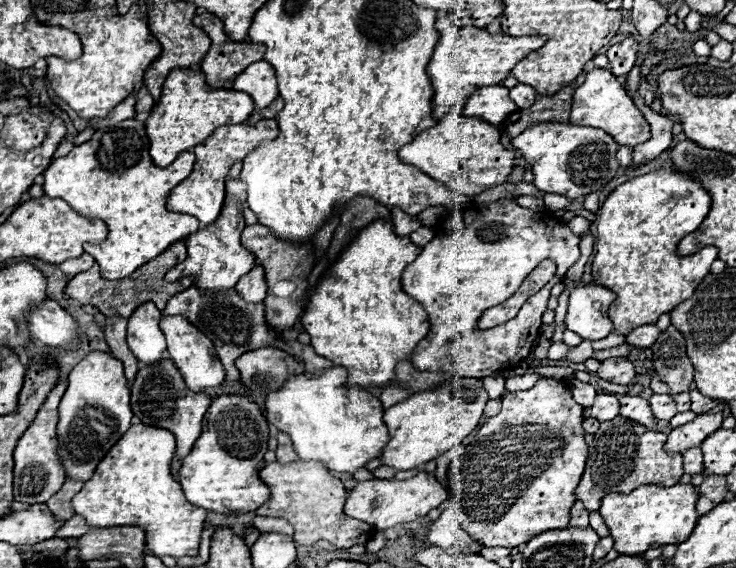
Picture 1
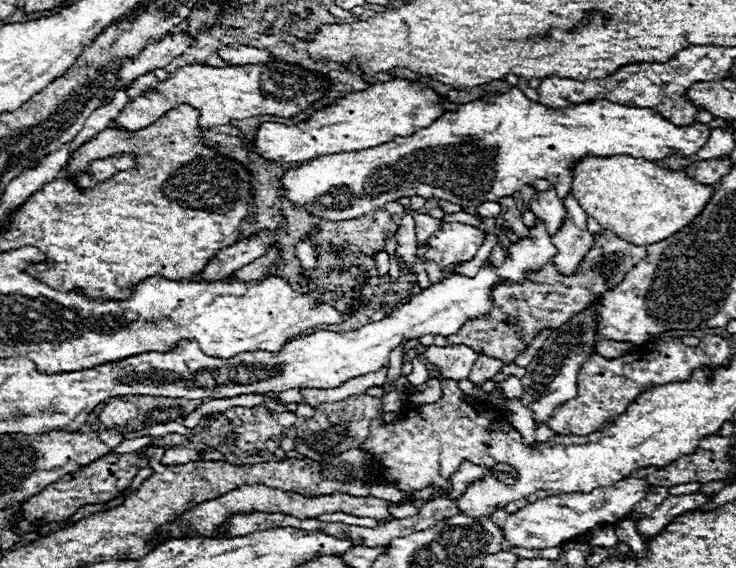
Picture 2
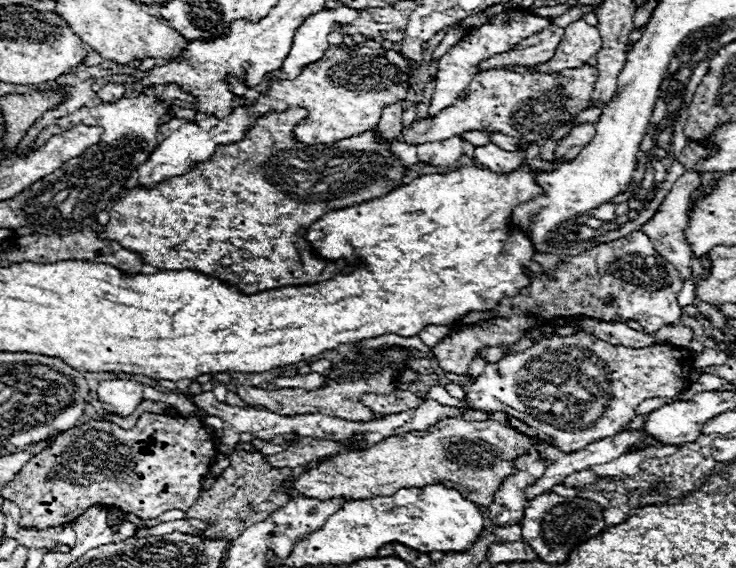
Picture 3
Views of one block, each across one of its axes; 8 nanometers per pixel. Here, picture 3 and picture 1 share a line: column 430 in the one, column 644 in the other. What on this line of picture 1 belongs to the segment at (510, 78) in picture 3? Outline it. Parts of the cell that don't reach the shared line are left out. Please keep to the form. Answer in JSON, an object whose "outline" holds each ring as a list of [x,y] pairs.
{"outline":[[[596,68],[596,70],[588,72],[584,78],[586,78],[584,84],[580,88],[576,88],[576,92],[574,92],[572,116],[570,116],[572,124],[602,128],[608,134],[612,134],[620,144],[636,146],[636,144],[650,140],[650,136],[652,136],[650,124],[644,120],[642,112],[634,106],[632,98],[626,94],[624,84],[620,84],[618,78],[614,74],[610,74],[610,70]]]}

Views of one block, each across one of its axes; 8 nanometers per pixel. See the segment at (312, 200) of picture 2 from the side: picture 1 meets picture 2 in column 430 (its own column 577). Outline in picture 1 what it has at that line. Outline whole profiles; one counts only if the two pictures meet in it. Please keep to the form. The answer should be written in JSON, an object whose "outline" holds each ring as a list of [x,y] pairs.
{"outline":[[[544,122],[530,126],[526,132],[512,138],[512,146],[522,152],[528,164],[532,164],[534,186],[546,194],[560,194],[566,198],[588,196],[608,184],[620,170],[616,160],[620,144],[602,128],[578,126],[572,122]]]}

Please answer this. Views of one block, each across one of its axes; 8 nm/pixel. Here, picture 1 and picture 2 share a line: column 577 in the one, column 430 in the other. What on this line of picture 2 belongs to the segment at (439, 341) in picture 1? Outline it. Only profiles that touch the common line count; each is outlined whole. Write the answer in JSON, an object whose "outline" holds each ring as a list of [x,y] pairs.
{"outline":[[[442,222],[440,228],[416,248],[418,260],[432,260],[440,270],[466,262],[476,256],[482,246],[482,232],[460,222]]]}

